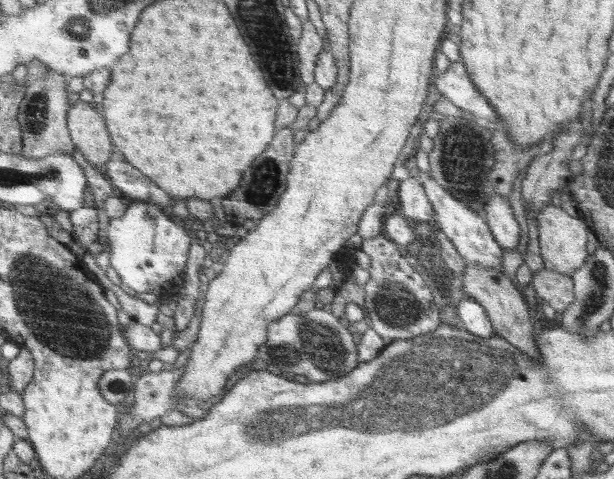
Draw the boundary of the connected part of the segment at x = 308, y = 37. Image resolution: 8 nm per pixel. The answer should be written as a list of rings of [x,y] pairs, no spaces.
[[[309,19],[302,22],[302,26],[302,34],[296,45],[297,52],[300,54],[301,79],[304,85],[308,86],[315,82],[315,64],[319,52],[323,50],[322,45],[325,40],[320,37],[316,27],[310,23]]]

